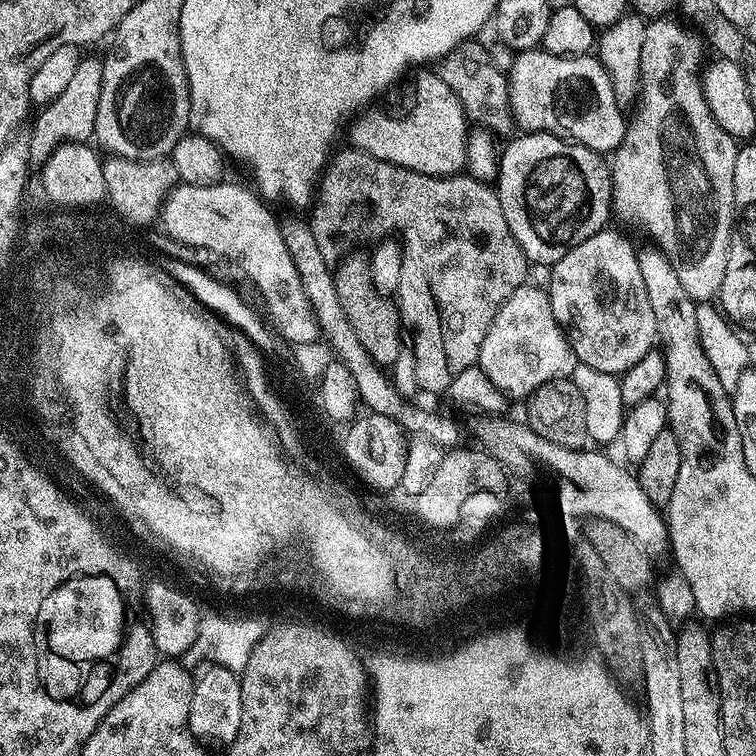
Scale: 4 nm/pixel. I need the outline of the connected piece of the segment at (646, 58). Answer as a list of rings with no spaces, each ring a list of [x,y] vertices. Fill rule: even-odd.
[[[661,14],[647,21],[640,63],[644,104],[636,121],[627,125],[624,143],[614,153],[616,161],[611,161],[612,199],[617,209],[637,216],[650,228],[651,234],[662,244],[661,251],[674,266],[686,294],[697,302],[712,302],[719,297],[722,278],[726,278],[728,251],[738,216],[734,186],[738,144],[729,132],[722,130],[704,96],[700,59],[704,56],[705,45],[701,37],[671,18],[671,15]]]

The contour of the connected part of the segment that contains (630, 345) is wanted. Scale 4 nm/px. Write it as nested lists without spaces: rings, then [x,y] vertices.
[[[605,230],[586,238],[551,265],[552,277],[546,283],[548,301],[561,325],[572,323],[566,335],[579,363],[623,374],[653,351],[658,333],[650,298],[646,298],[646,282],[642,282],[642,270],[638,270],[639,261],[635,246],[622,233]]]

